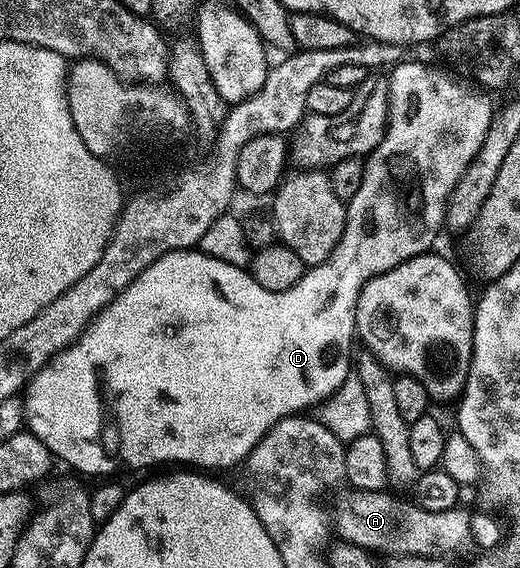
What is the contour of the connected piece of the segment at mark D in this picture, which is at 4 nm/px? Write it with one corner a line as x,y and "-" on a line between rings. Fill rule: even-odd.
400,61
390,68
387,81
387,130
383,132
383,139
377,149
366,156
361,189
357,189
355,196
346,204
345,229
330,259
308,266
297,285
281,293
273,293
269,289
261,289
261,285
257,285
247,267
229,265
198,249
165,253
157,261
153,261
149,269
139,274
110,305
100,309
90,325
76,337
75,342
57,353
28,381
21,395
26,430
36,435
46,447
50,447
52,456
58,462
60,459
61,462
68,463
73,470
80,471
83,475
103,475
99,477
114,476
111,475
114,471
123,471
126,467
131,471
139,471
142,467
155,467
158,463
175,463
171,465
186,465
191,469
235,467
238,463
240,466
261,441
261,437
265,437
267,430
277,425
277,421
306,412
306,407
318,408
334,394
348,375
352,374
351,342
356,342
357,339
355,310
357,297
361,297
361,289
373,277
432,250
431,242
438,237
439,230
444,230
443,218
453,189
457,181
461,181
461,173
465,173
473,157
477,157
477,149
481,149
485,133
489,133
493,114
491,99
487,96
490,94
450,79
442,66
430,67
427,63
407,62

